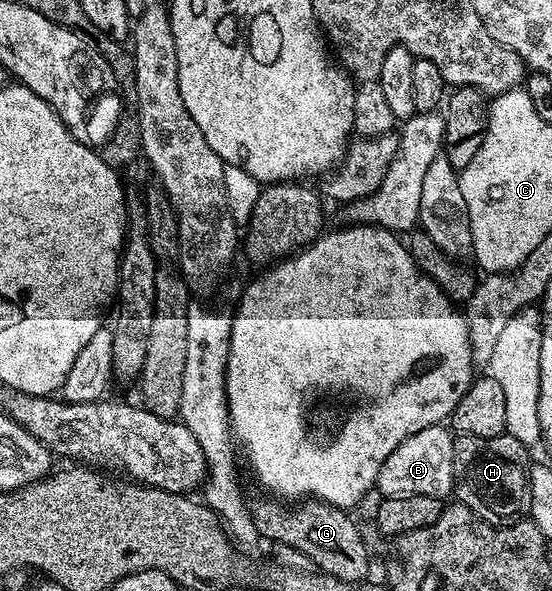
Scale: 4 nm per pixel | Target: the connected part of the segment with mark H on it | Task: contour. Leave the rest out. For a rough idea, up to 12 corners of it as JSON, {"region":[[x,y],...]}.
{"region":[[458,436],[453,493],[488,525],[528,514],[530,450]]}

